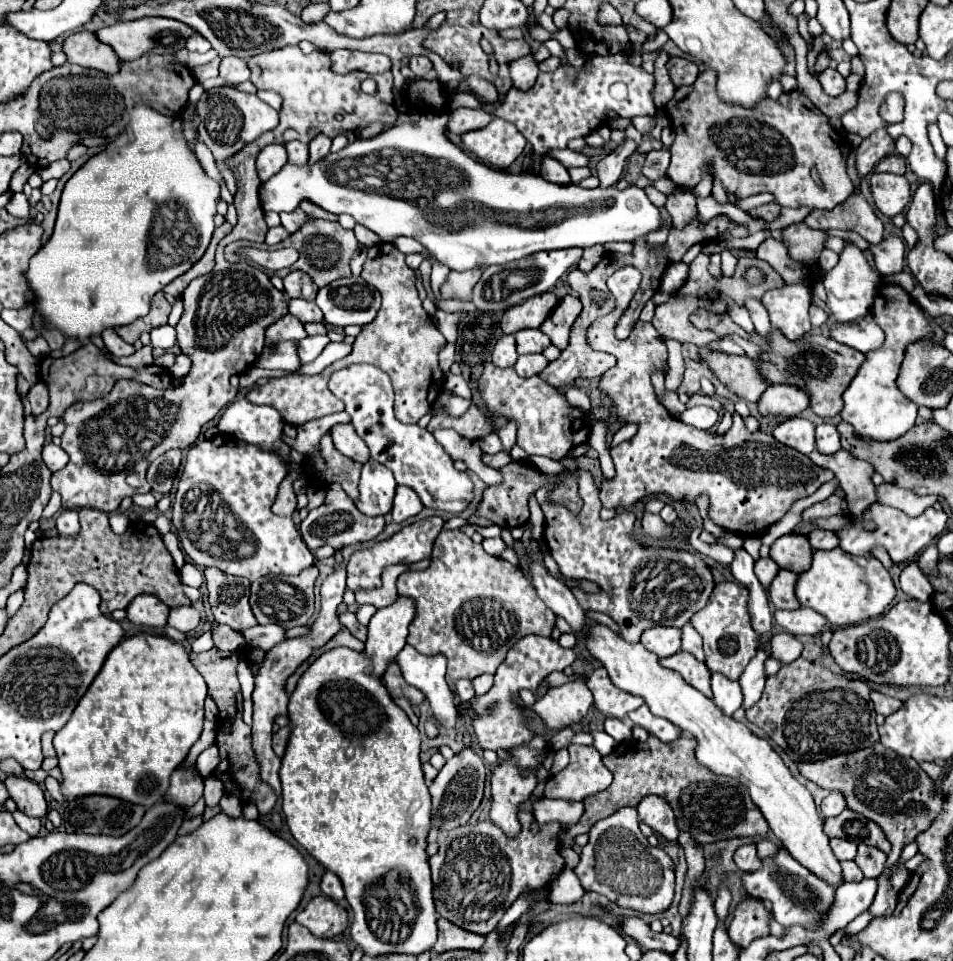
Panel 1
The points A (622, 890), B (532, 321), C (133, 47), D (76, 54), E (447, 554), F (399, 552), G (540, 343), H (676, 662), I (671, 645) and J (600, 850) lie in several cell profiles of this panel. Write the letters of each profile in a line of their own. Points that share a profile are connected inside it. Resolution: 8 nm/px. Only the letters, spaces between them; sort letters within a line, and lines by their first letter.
A J
B
C
D
E
F
G
H
I

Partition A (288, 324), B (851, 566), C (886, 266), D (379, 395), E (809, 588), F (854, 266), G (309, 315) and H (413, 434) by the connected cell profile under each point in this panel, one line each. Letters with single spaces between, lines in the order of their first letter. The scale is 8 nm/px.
A
B E
C
D H
F
G

